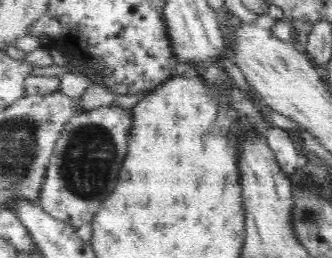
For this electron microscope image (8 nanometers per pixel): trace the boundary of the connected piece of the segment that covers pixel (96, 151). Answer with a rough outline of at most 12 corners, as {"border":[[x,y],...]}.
{"border":[[116,104],[71,117],[39,192],[76,230],[118,182],[134,124]]}

